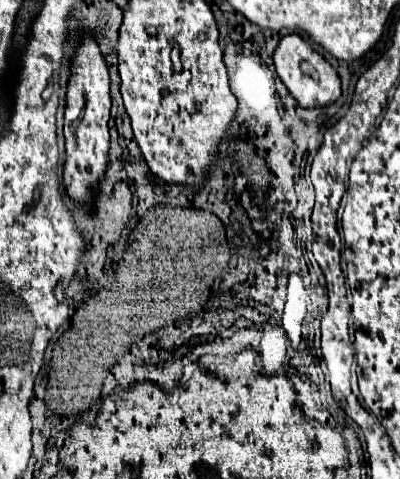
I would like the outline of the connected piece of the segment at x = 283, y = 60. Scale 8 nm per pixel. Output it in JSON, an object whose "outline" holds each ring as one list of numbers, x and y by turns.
{"outline":[[287,34,279,46,275,48,275,70,291,96,303,106,303,108,317,108,327,106,335,102,341,96,341,80,335,72,335,68,317,52,309,42,305,42,299,34]]}

